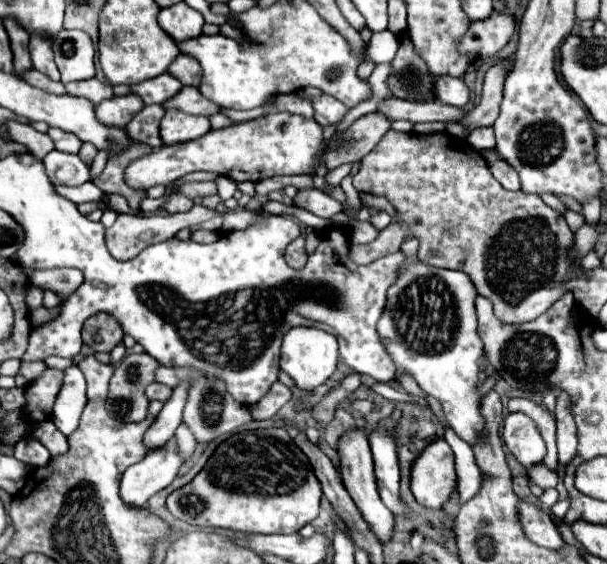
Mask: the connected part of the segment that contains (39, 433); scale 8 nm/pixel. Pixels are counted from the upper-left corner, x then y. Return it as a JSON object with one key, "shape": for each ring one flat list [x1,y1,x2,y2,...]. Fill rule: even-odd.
{"shape":[[49,419,39,423,39,425,35,425,35,427,31,427,29,435,35,437,37,441,41,441,49,449,51,455,61,455,61,453,65,453,69,449,67,437,61,431,57,431,55,425,51,425]]}

